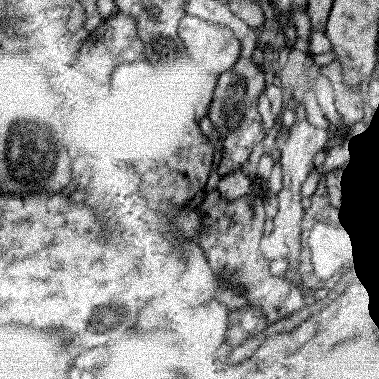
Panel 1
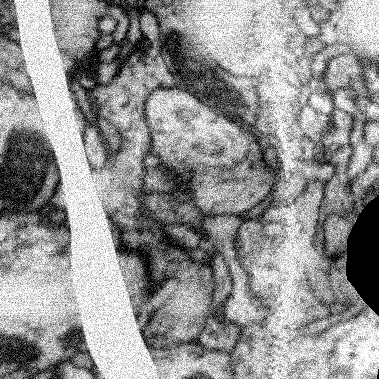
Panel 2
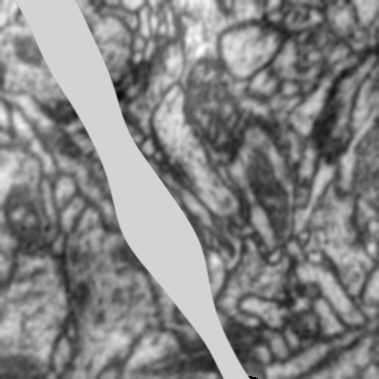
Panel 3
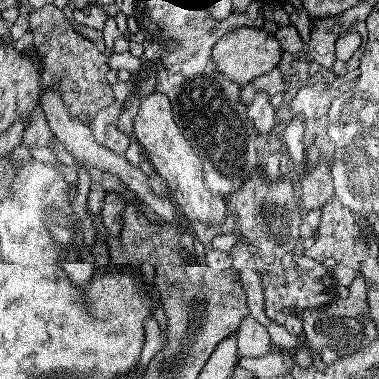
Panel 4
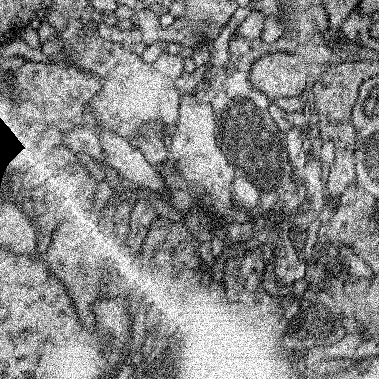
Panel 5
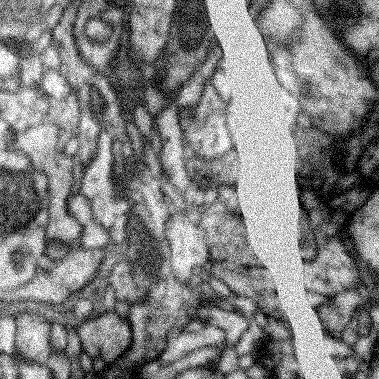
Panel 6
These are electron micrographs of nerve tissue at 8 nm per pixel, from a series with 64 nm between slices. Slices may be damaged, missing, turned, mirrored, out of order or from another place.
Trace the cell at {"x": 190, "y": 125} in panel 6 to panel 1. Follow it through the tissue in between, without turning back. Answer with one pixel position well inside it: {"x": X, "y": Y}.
{"x": 82, "y": 170}

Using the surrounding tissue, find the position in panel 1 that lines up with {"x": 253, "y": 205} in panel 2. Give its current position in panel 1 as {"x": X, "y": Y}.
{"x": 199, "y": 188}

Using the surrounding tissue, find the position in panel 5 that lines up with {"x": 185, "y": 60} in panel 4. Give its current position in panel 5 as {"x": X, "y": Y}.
{"x": 225, "y": 73}

